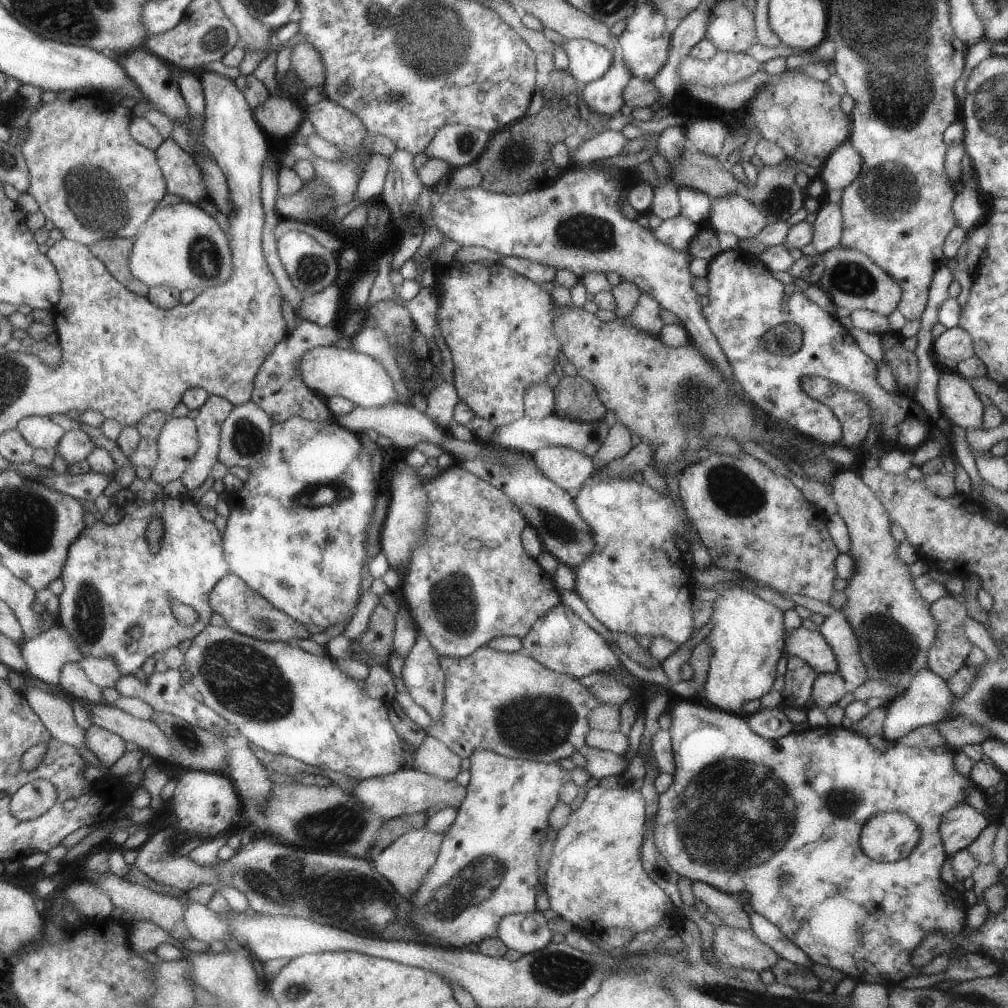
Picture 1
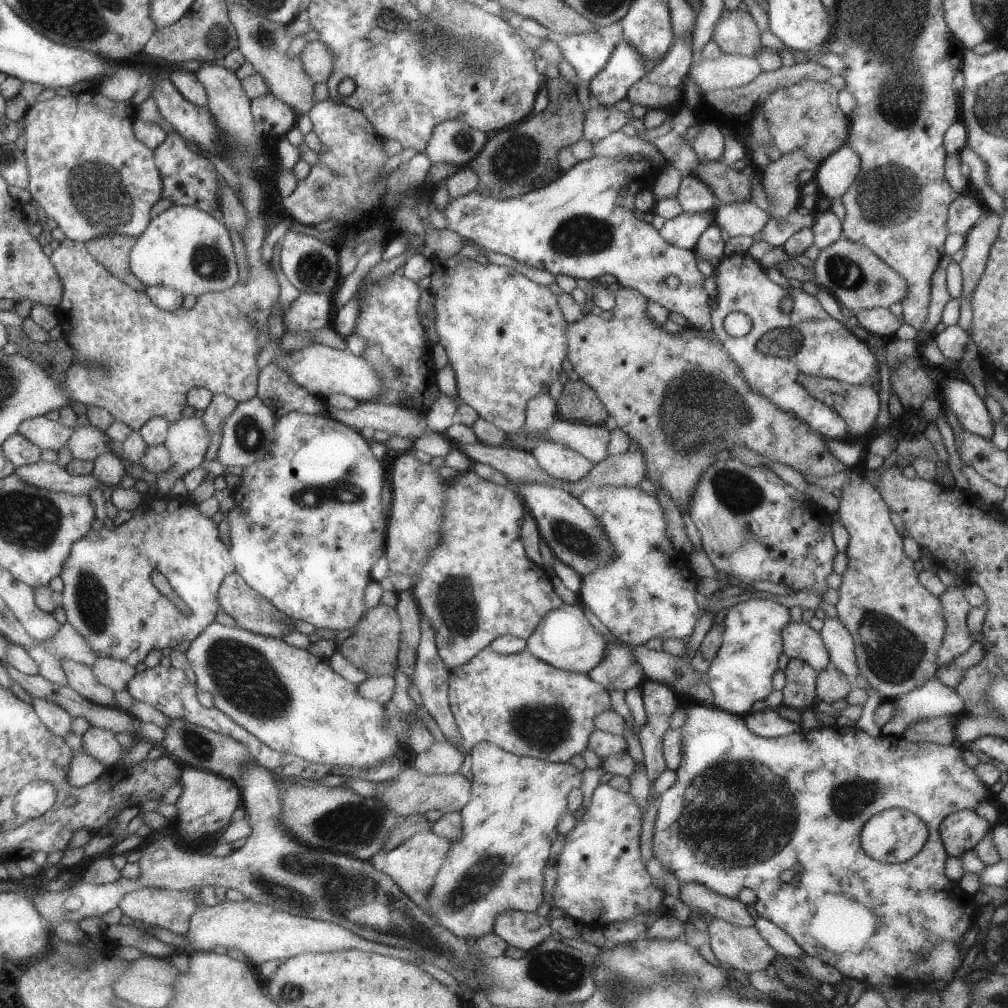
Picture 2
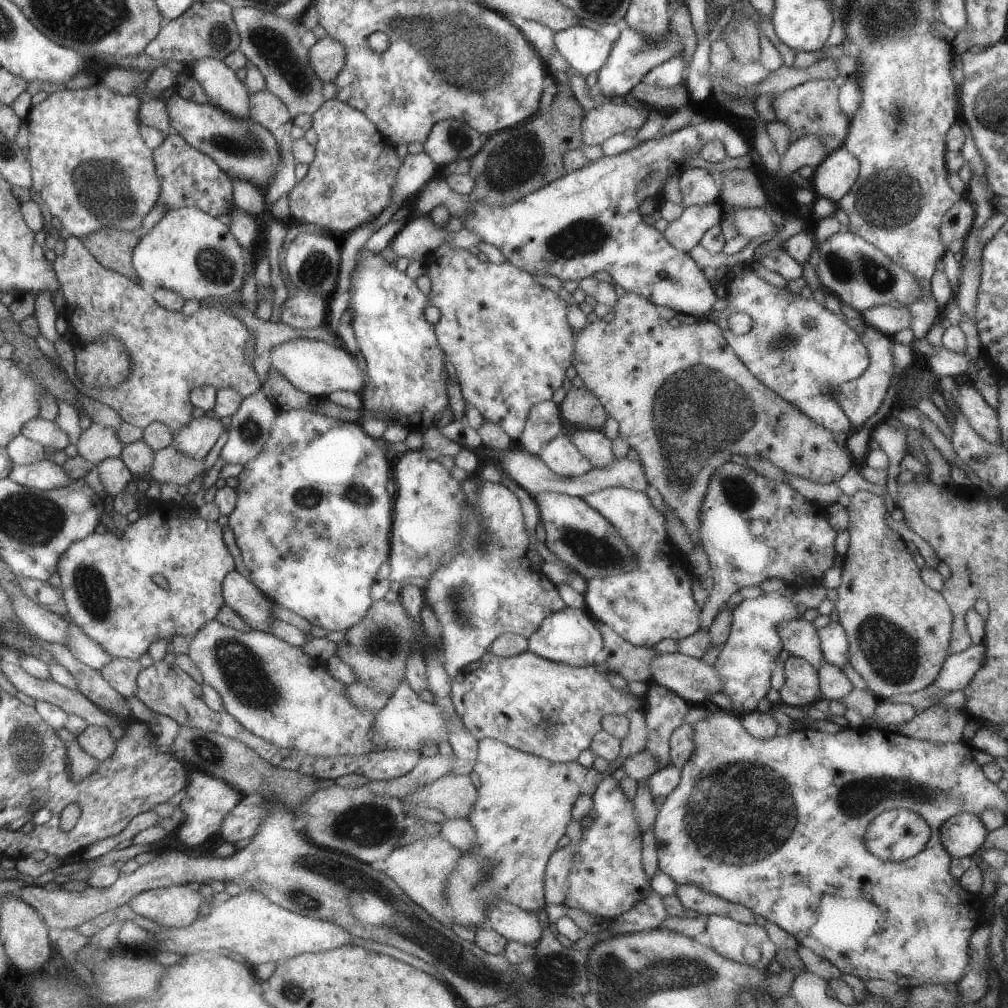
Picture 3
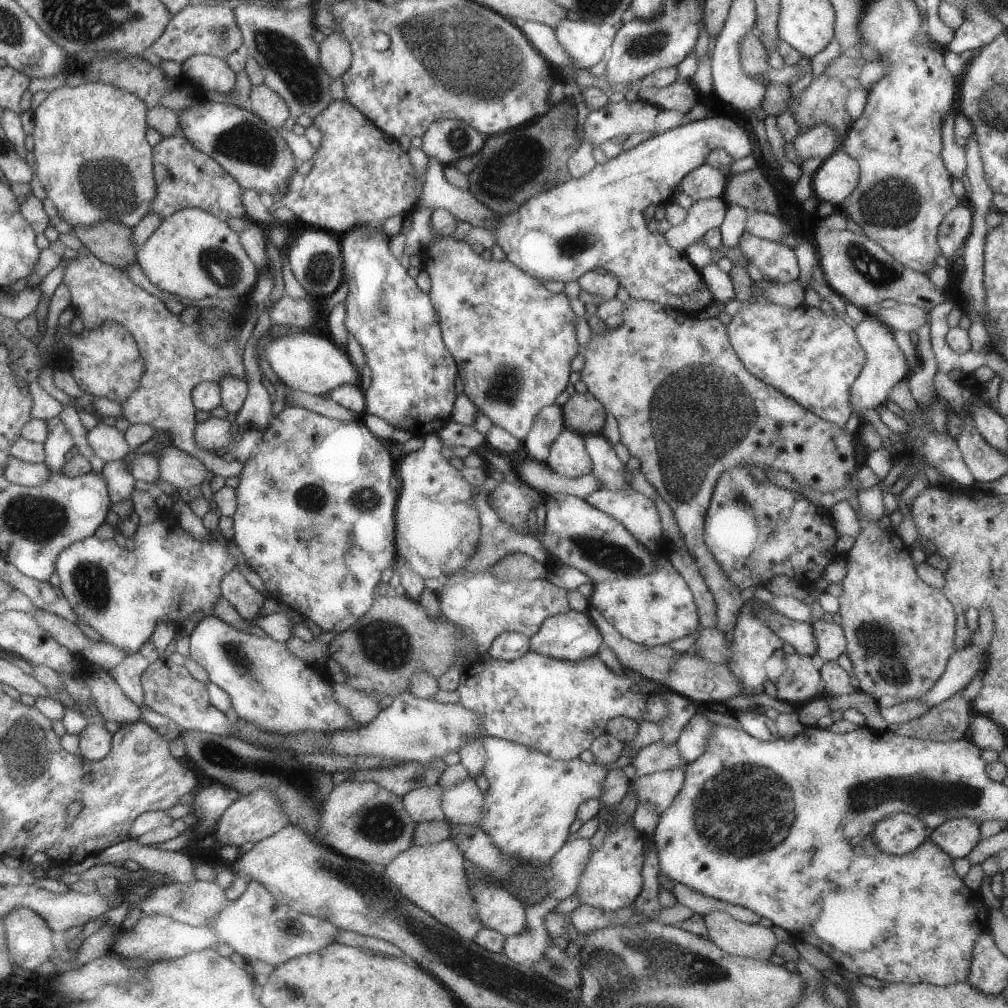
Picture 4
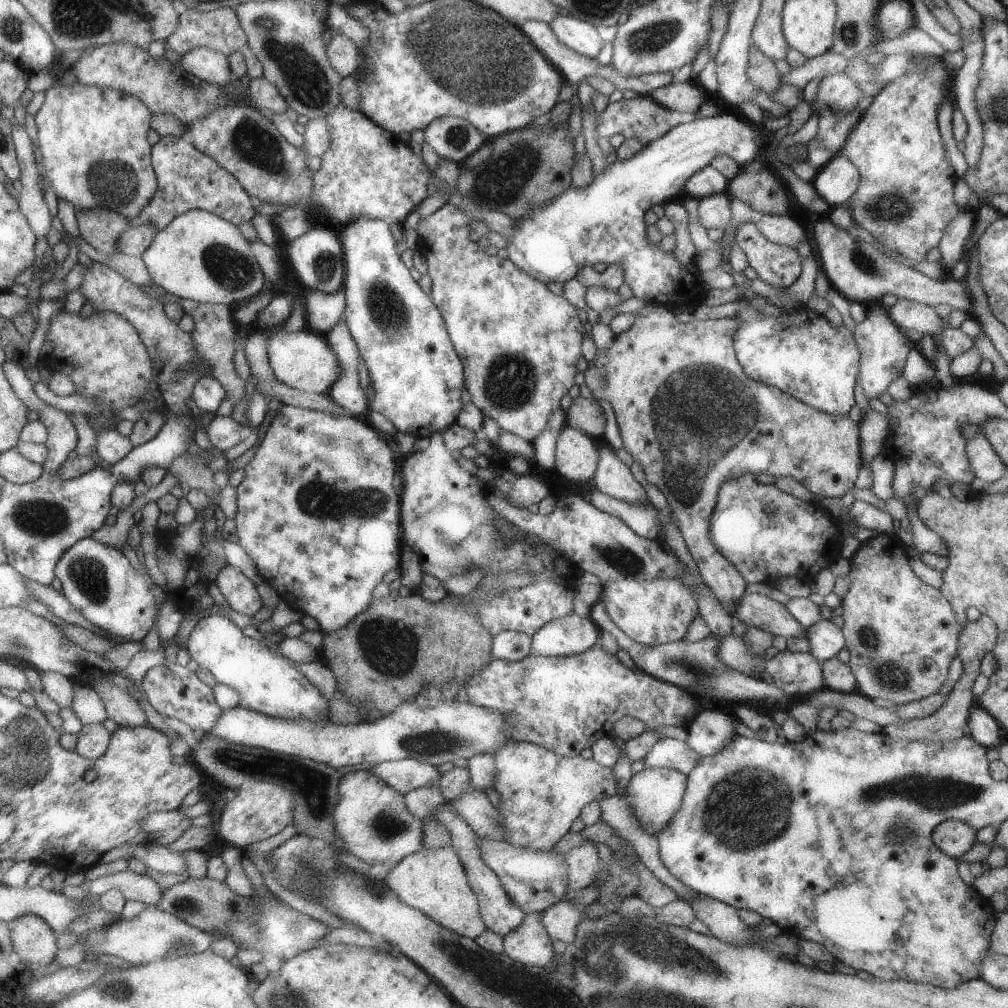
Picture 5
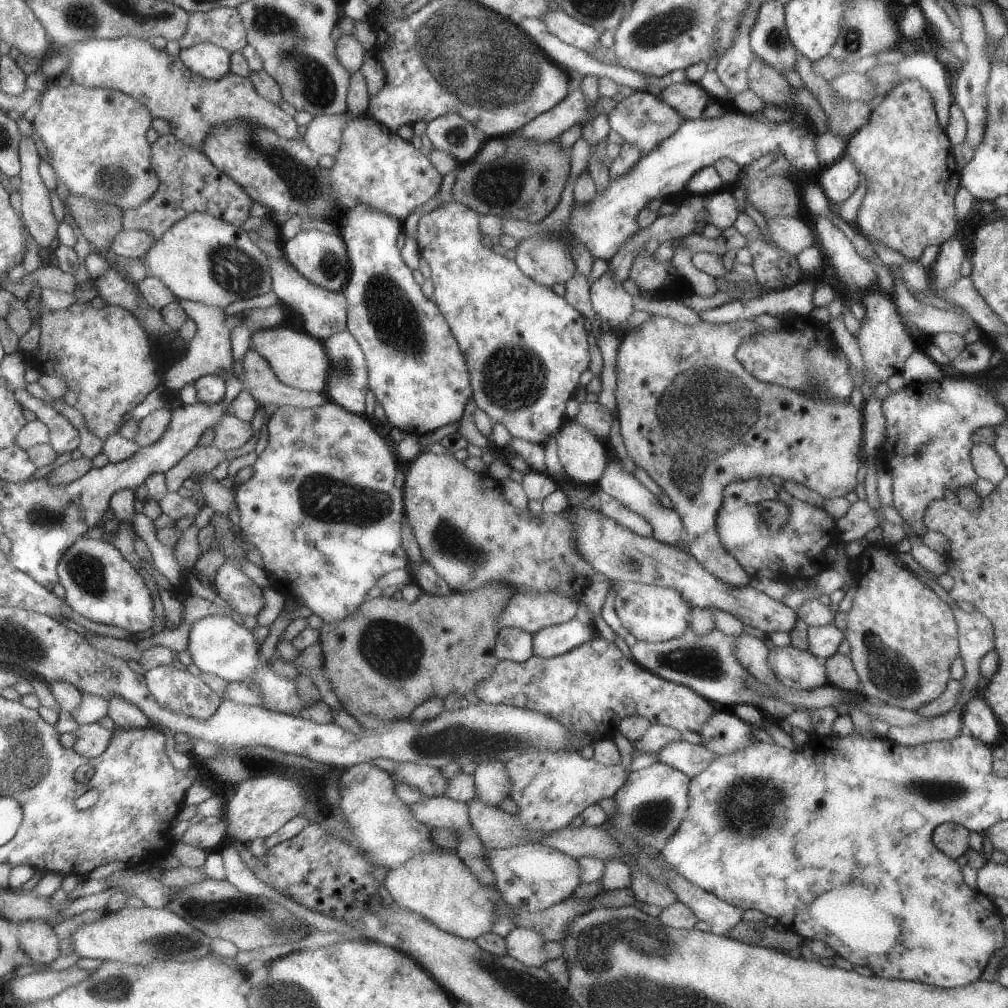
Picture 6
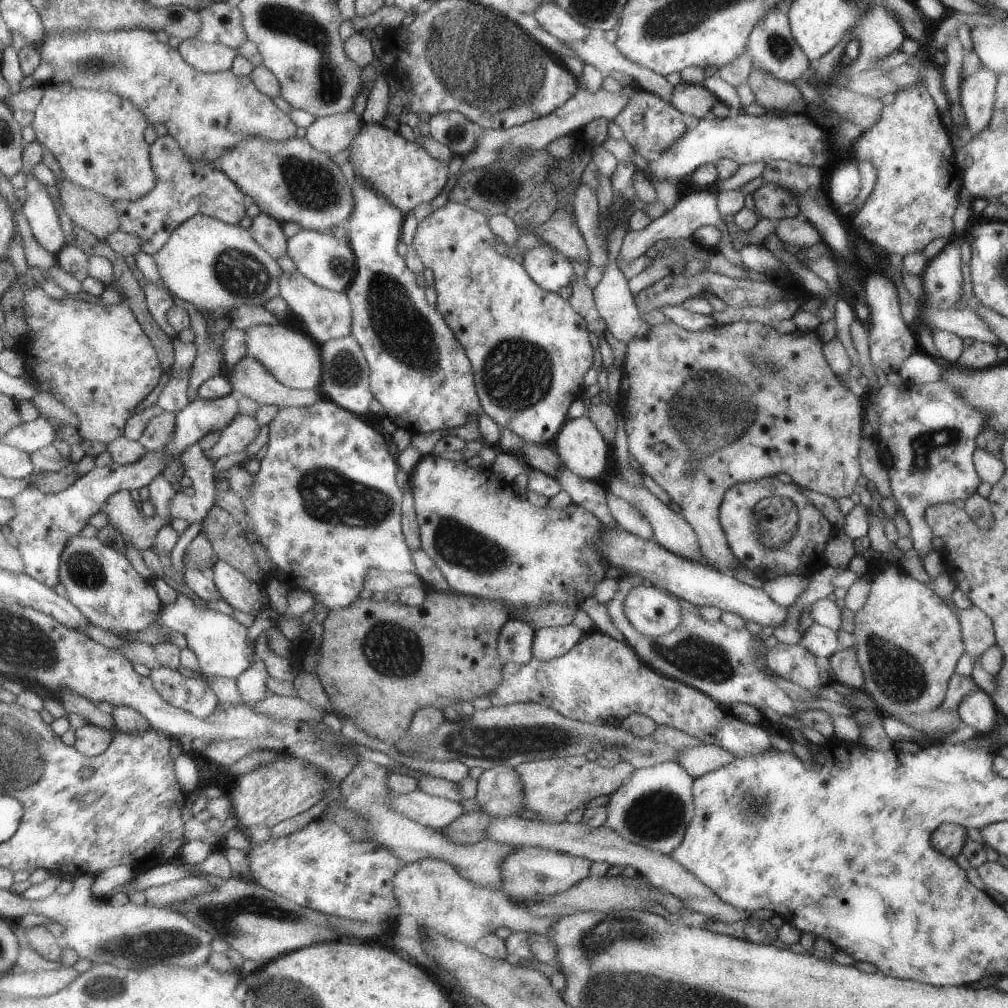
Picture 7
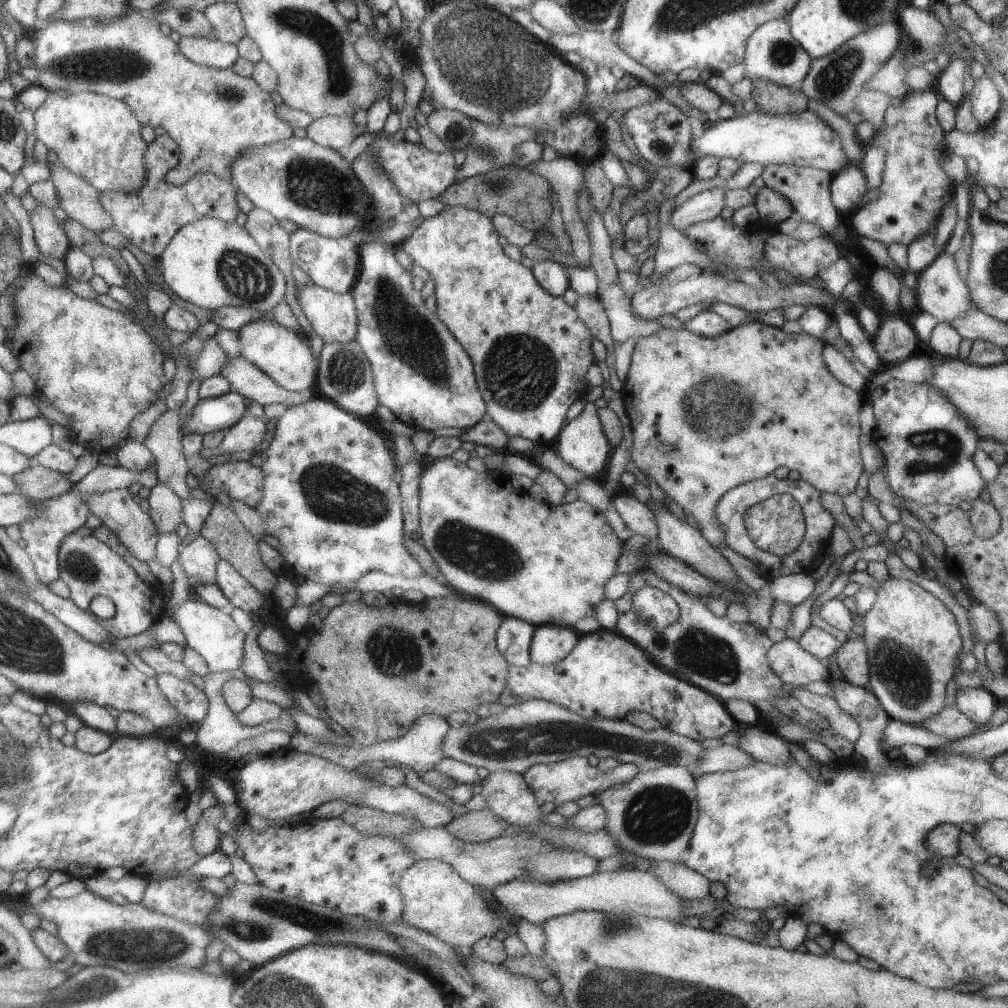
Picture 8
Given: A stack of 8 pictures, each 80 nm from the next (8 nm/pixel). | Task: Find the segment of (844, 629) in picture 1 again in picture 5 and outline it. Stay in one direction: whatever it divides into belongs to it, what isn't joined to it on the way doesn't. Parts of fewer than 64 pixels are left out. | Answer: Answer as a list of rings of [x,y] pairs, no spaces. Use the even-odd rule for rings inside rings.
[[[820,619],[805,631],[809,640],[810,652],[818,660],[828,660],[838,655],[845,647],[843,630],[830,619]]]

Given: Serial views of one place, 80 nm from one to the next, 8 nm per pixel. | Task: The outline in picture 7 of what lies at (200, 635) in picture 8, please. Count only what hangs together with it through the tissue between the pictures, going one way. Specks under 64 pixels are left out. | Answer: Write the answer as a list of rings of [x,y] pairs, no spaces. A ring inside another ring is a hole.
[[[178,592],[175,600],[168,600],[163,605],[159,622],[176,633],[184,634],[188,648],[199,659],[203,674],[236,679],[251,665],[254,658],[254,643],[249,640],[246,626],[226,613],[197,606],[182,593]]]

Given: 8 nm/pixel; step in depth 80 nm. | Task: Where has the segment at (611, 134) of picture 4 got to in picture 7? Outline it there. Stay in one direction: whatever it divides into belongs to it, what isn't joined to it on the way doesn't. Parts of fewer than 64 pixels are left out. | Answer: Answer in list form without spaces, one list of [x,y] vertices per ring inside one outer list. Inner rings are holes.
[[[640,89],[640,92],[632,96],[629,106],[622,109],[612,121],[620,126],[624,138],[639,155],[642,155],[647,161],[655,161],[689,129],[682,121],[682,115],[683,113],[671,102]]]

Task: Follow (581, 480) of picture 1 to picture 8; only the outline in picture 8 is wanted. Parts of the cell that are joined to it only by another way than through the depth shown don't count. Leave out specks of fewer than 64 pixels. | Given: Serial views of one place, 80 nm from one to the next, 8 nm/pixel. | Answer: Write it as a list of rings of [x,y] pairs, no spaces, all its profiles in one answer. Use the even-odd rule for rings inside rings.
[[[592,400],[587,401],[585,409],[575,419],[567,421],[558,436],[559,455],[570,465],[582,473],[592,476],[599,476],[604,472],[608,458],[611,457],[612,446],[603,431],[600,417],[597,413],[597,407]]]

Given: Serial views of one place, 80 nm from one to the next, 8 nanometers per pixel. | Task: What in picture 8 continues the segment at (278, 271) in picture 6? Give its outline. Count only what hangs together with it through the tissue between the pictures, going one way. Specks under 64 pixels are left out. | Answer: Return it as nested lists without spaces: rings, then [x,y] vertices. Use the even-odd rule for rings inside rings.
[[[296,286],[296,298],[312,328],[324,343],[349,343],[357,337],[357,308],[351,293],[338,294],[324,287]]]

